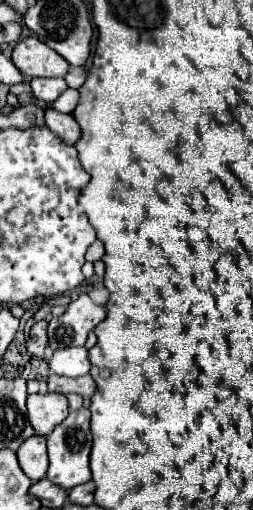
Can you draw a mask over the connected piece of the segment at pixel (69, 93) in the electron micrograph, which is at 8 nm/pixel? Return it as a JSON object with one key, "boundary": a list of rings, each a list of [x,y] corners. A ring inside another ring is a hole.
{"boundary":[[[68,88],[66,92],[62,92],[54,102],[52,102],[52,108],[58,110],[58,112],[64,112],[64,114],[72,114],[74,108],[78,104],[78,90],[74,88]]]}

